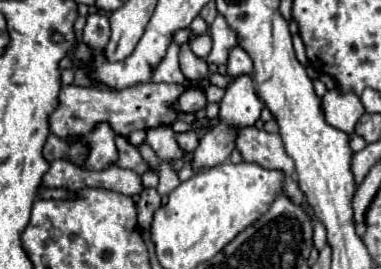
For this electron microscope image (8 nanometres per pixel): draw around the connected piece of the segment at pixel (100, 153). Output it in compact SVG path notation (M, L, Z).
M107 123L97 125L97 129L85 137L73 137L67 141L75 141L75 139L81 139L83 143L89 145L89 157L85 163L85 169L89 169L89 171L101 171L117 159L115 131Z

